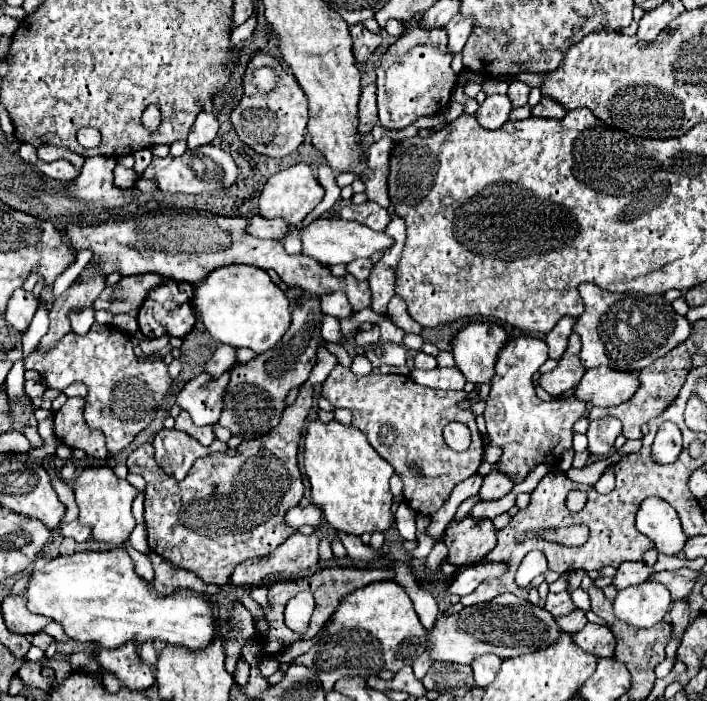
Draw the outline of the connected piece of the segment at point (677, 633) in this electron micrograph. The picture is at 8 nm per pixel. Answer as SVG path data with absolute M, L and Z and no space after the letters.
M680 598L672 604L670 610L670 618L672 618L672 628L674 628L674 638L680 638L686 630L686 626L690 624L690 604L688 598Z

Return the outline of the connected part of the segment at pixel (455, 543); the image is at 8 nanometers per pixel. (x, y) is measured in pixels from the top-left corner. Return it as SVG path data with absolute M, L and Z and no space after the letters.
M466 516L462 520L452 520L444 532L444 544L448 546L448 560L454 566L476 564L496 546L496 528L492 520L472 520L472 516Z

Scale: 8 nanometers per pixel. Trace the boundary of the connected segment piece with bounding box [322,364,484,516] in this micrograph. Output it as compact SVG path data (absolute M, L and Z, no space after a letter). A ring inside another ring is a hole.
M336 366L322 384L322 396L334 408L346 408L352 412L352 426L362 430L374 450L386 458L404 480L404 498L412 510L430 516L450 496L452 488L478 472L482 462L482 436L478 432L472 408L460 408L462 400L468 400L464 390L446 392L420 386L410 376L386 376L368 374L354 376L350 368ZM450 422L464 422L472 432L472 446L464 452L454 452L442 438L442 428ZM410 466L418 466L420 476L412 474Z

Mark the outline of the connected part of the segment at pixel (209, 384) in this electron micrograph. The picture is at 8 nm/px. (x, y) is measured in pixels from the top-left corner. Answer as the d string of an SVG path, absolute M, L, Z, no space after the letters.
M206 372L190 380L176 396L176 404L190 412L196 426L216 424L222 412L222 400L228 386L228 372L220 378L212 378Z

